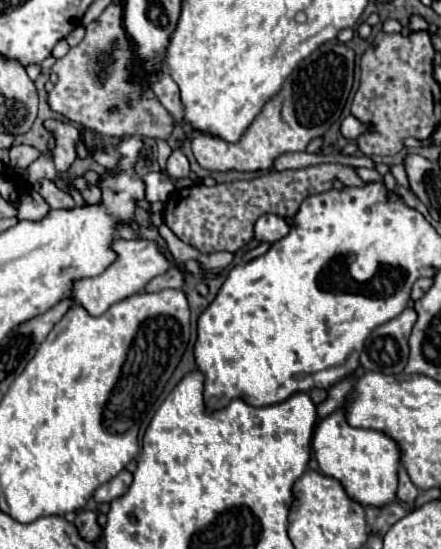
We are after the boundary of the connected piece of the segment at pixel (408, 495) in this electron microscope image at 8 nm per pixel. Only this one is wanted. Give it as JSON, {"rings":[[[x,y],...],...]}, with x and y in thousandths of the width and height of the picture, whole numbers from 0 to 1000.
{"rings":[[[909,849],[905,852],[905,889],[900,889],[900,911],[914,918],[937,918],[946,907],[950,893],[946,885],[932,878],[932,871],[923,867],[923,856]]]}

